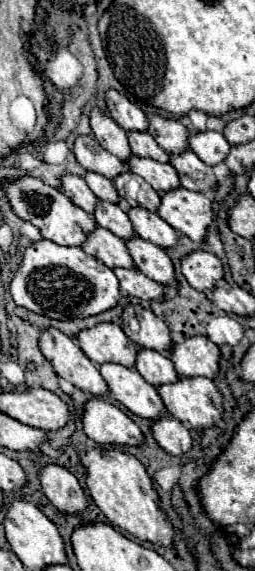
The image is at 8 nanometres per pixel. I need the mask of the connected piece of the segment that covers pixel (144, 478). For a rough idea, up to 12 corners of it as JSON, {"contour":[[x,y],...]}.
{"contour":[[97,446],[81,456],[89,496],[113,526],[171,544],[145,466]]}

